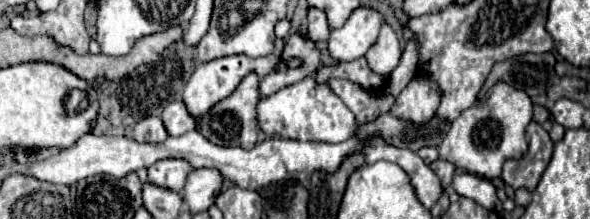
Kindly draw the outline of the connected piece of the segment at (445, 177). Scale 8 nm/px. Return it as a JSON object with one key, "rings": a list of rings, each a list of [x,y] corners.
{"rings":[[[435,160],[435,162],[431,162],[431,168],[435,170],[435,174],[439,174],[439,178],[441,178],[441,182],[443,182],[443,186],[451,186],[451,180],[453,180],[453,174],[455,174],[455,166],[449,162],[449,160]]]}

